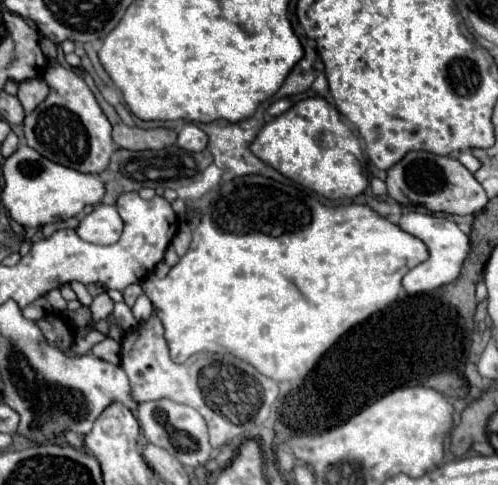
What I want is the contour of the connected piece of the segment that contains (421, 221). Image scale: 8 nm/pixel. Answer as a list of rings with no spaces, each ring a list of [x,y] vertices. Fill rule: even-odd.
[[[407,212],[407,214],[401,216],[399,226],[405,232],[421,238],[429,248],[429,258],[423,264],[415,266],[411,272],[407,272],[405,278],[403,278],[403,288],[407,290],[407,294],[429,292],[429,290],[435,290],[439,286],[445,286],[445,284],[451,284],[451,282],[457,280],[457,276],[461,272],[461,266],[463,266],[463,262],[465,262],[465,258],[469,254],[469,236],[463,234],[453,220],[433,216],[433,214]]]

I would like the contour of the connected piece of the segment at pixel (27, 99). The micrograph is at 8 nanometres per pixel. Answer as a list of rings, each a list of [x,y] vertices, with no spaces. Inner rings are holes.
[[[33,78],[33,80],[25,80],[19,84],[19,92],[17,98],[21,100],[25,112],[33,112],[49,94],[49,86],[45,84],[43,78]]]

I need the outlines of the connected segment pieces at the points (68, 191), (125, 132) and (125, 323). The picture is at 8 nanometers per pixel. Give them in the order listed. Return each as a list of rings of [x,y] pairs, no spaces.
[[[21,142],[9,158],[5,158],[1,174],[1,204],[15,222],[29,228],[41,228],[51,222],[79,216],[87,204],[99,204],[105,194],[103,182],[97,174],[83,174],[73,168],[53,164],[53,160],[45,160],[45,156],[41,156],[35,148],[29,148],[25,142]]]
[[[91,84],[91,88],[93,88],[93,92],[97,96],[97,102],[103,108],[105,116],[113,124],[113,140],[119,148],[127,148],[127,150],[161,150],[165,146],[171,146],[177,140],[177,132],[171,130],[171,128],[143,130],[143,128],[137,128],[137,126],[135,128],[125,126],[121,122],[121,118],[117,116],[115,108],[109,102],[105,102],[101,92],[93,84]]]
[[[117,302],[117,304],[115,304],[113,316],[117,318],[117,322],[119,322],[119,326],[123,328],[123,332],[129,332],[129,330],[133,330],[133,328],[137,326],[137,320],[133,318],[131,308],[129,308],[125,302]]]

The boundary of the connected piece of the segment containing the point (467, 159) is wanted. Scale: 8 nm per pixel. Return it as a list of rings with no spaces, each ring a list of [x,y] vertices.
[[[463,150],[463,152],[459,154],[459,162],[461,162],[469,172],[477,172],[477,170],[481,168],[481,162],[473,156],[471,150]]]

